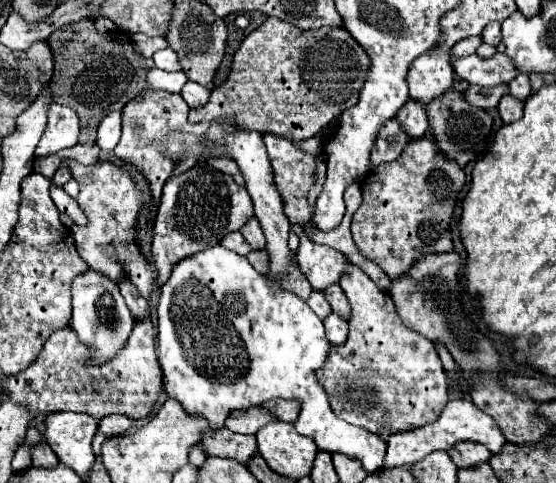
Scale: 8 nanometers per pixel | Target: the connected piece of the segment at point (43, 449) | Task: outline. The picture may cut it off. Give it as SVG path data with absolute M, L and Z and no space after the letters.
M41 443L37 445L33 451L31 451L31 459L33 459L33 465L35 467L57 467L59 459L55 457L53 449L47 445L47 443Z

